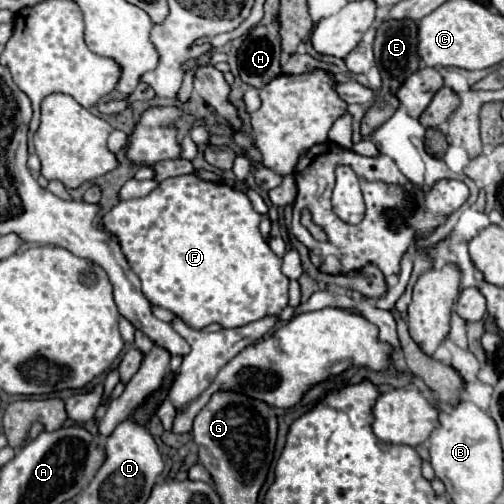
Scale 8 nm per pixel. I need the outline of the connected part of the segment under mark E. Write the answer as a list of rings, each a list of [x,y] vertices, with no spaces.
[[[403,18],[403,20],[381,22],[375,34],[375,62],[383,78],[383,86],[379,90],[379,110],[375,100],[361,120],[361,136],[369,136],[375,128],[379,128],[383,122],[387,122],[395,114],[395,110],[399,108],[397,90],[421,66],[421,56],[417,56],[417,20]]]

